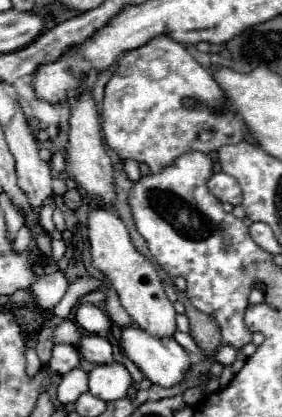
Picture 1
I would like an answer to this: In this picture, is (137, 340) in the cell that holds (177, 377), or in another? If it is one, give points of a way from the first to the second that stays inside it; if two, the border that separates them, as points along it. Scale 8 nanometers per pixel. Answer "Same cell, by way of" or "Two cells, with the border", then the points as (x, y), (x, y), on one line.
Same cell, by way of (162, 354)

